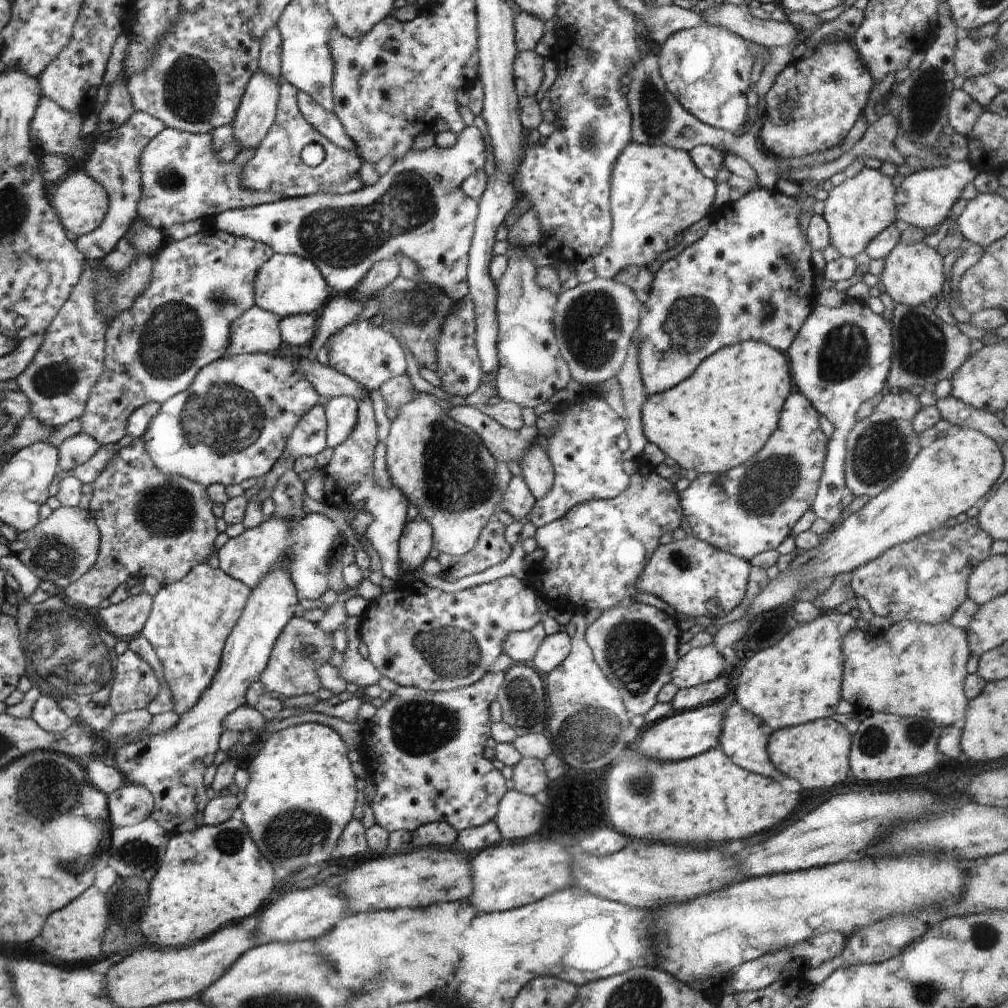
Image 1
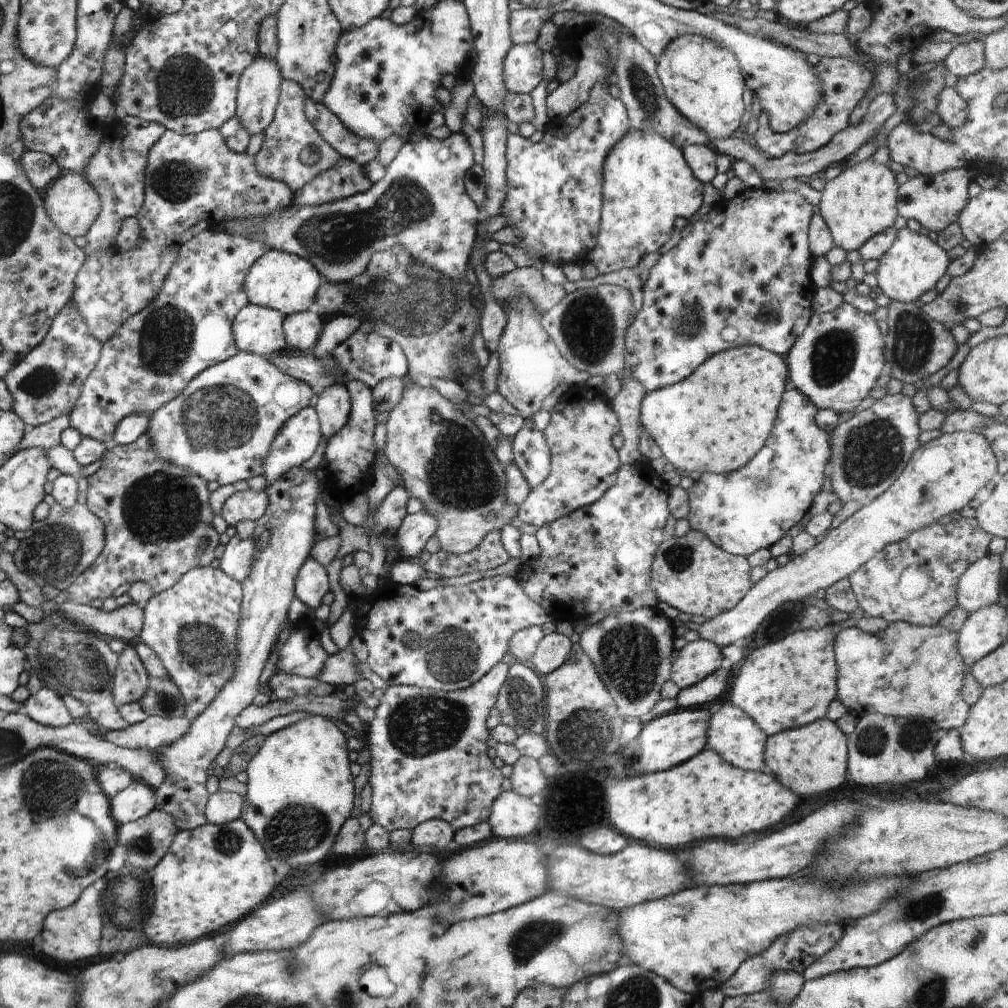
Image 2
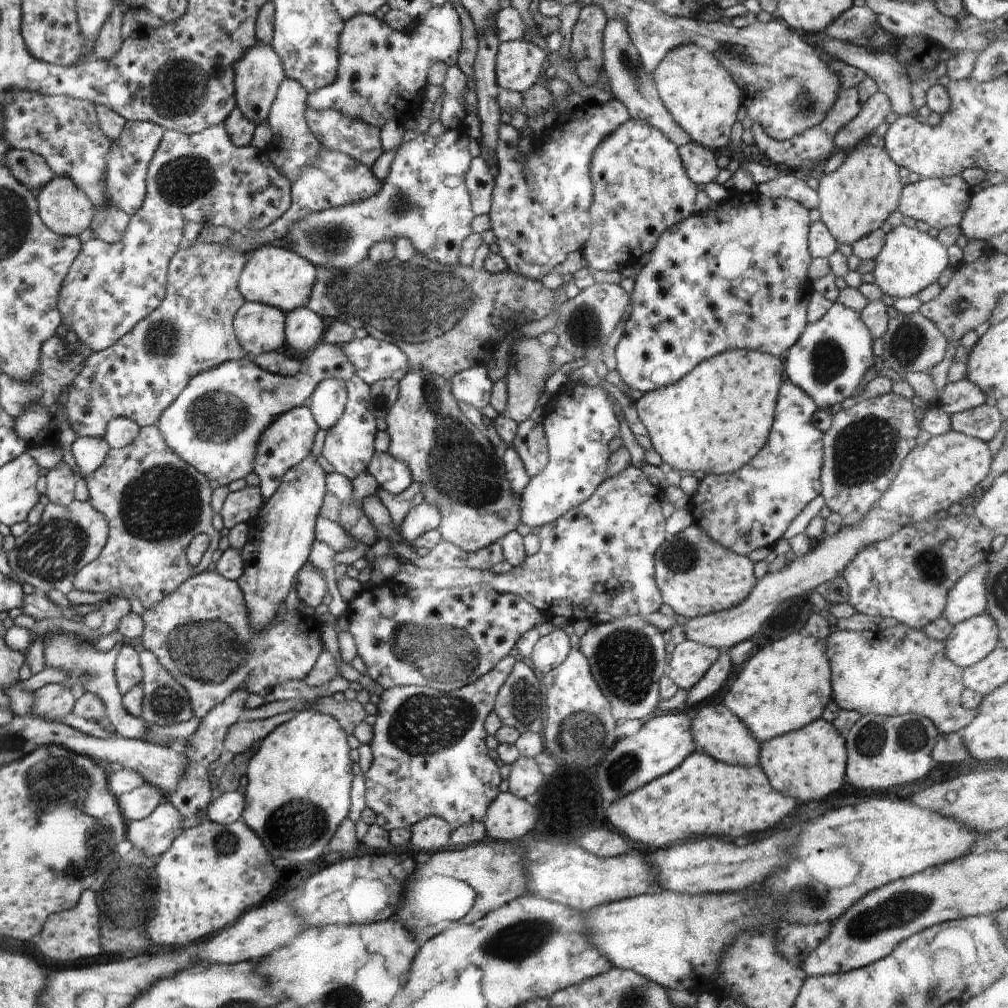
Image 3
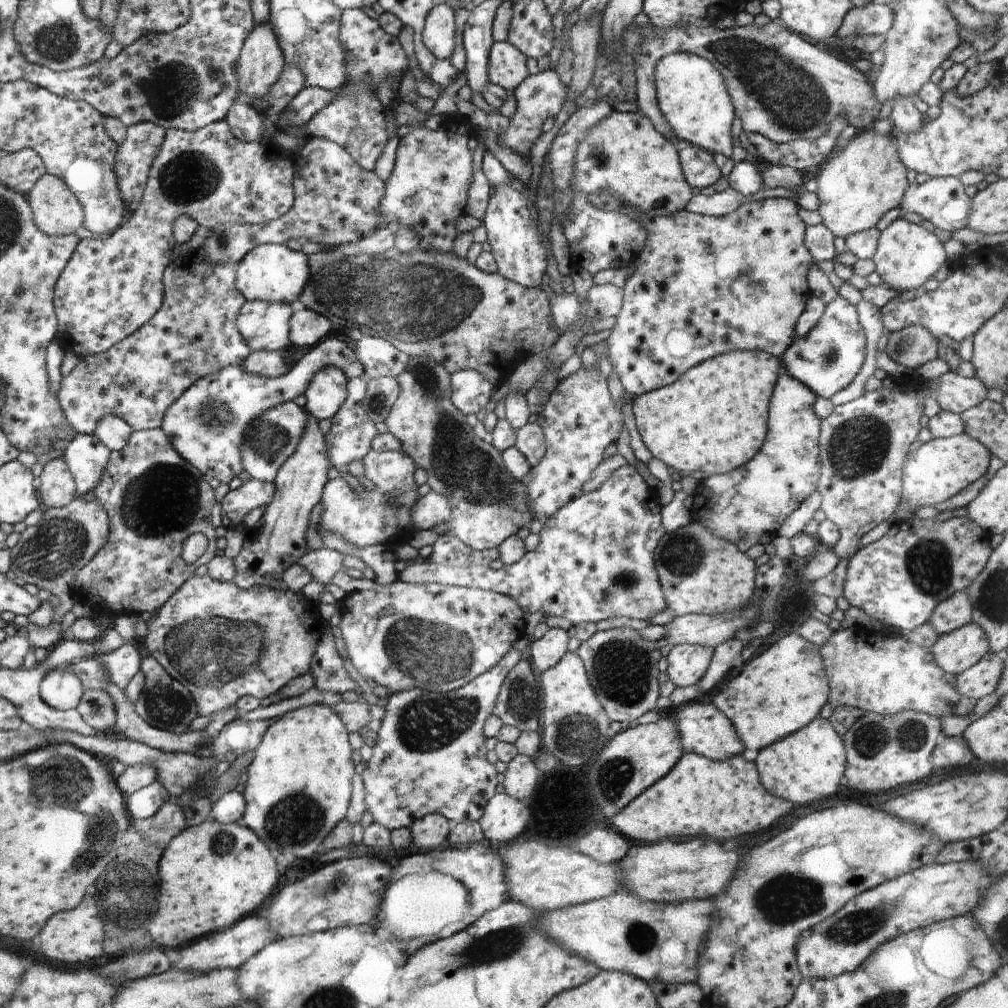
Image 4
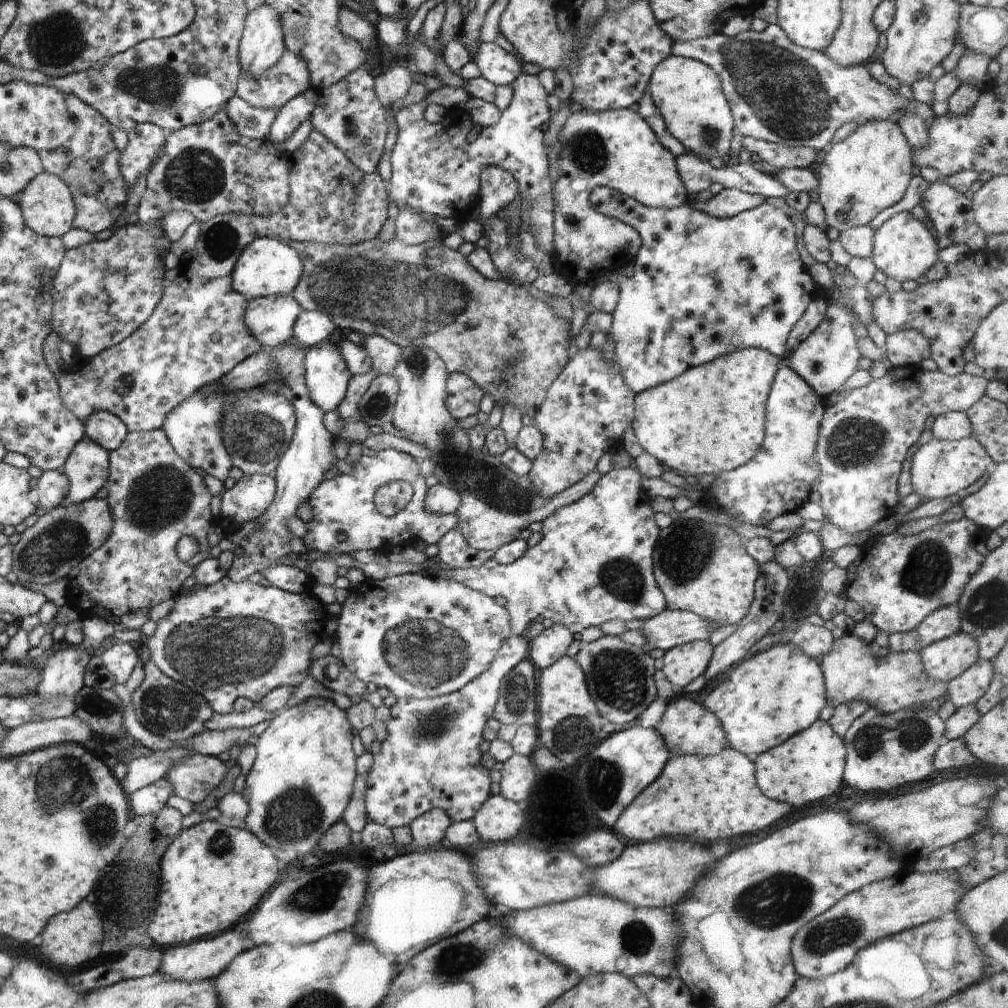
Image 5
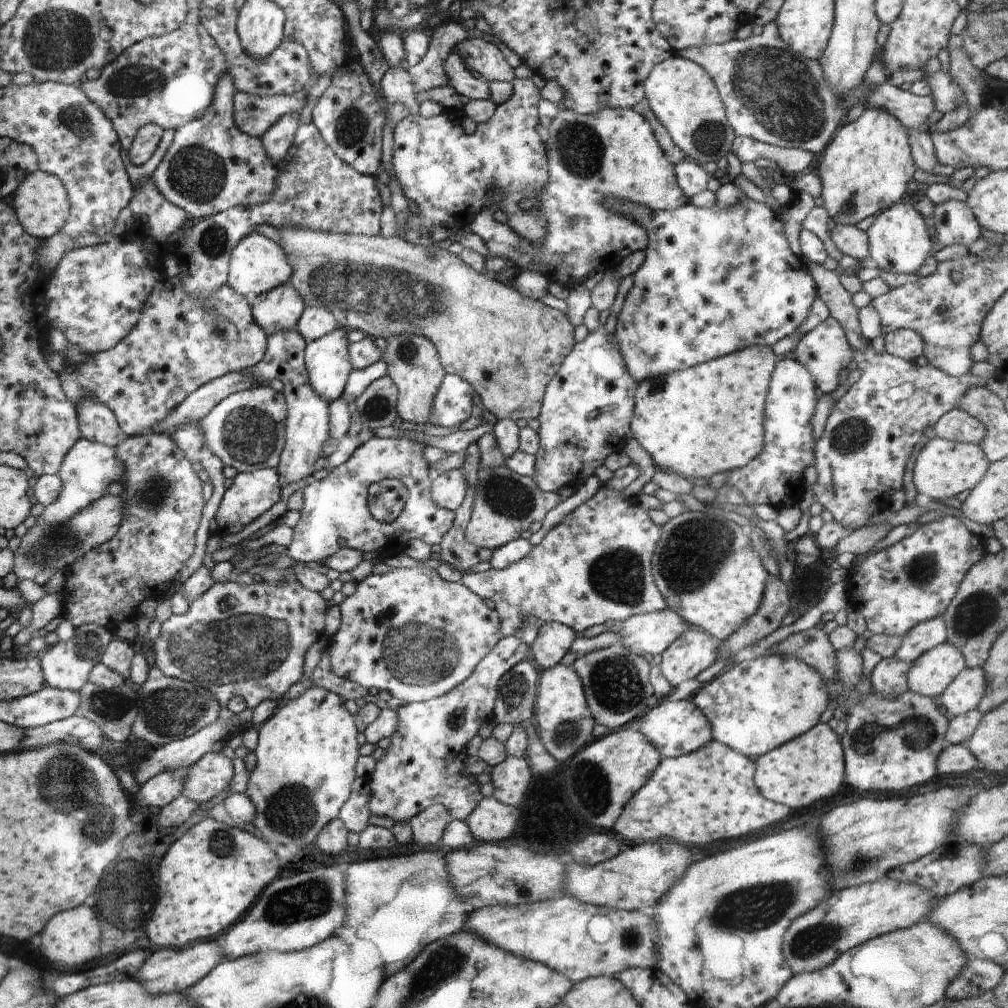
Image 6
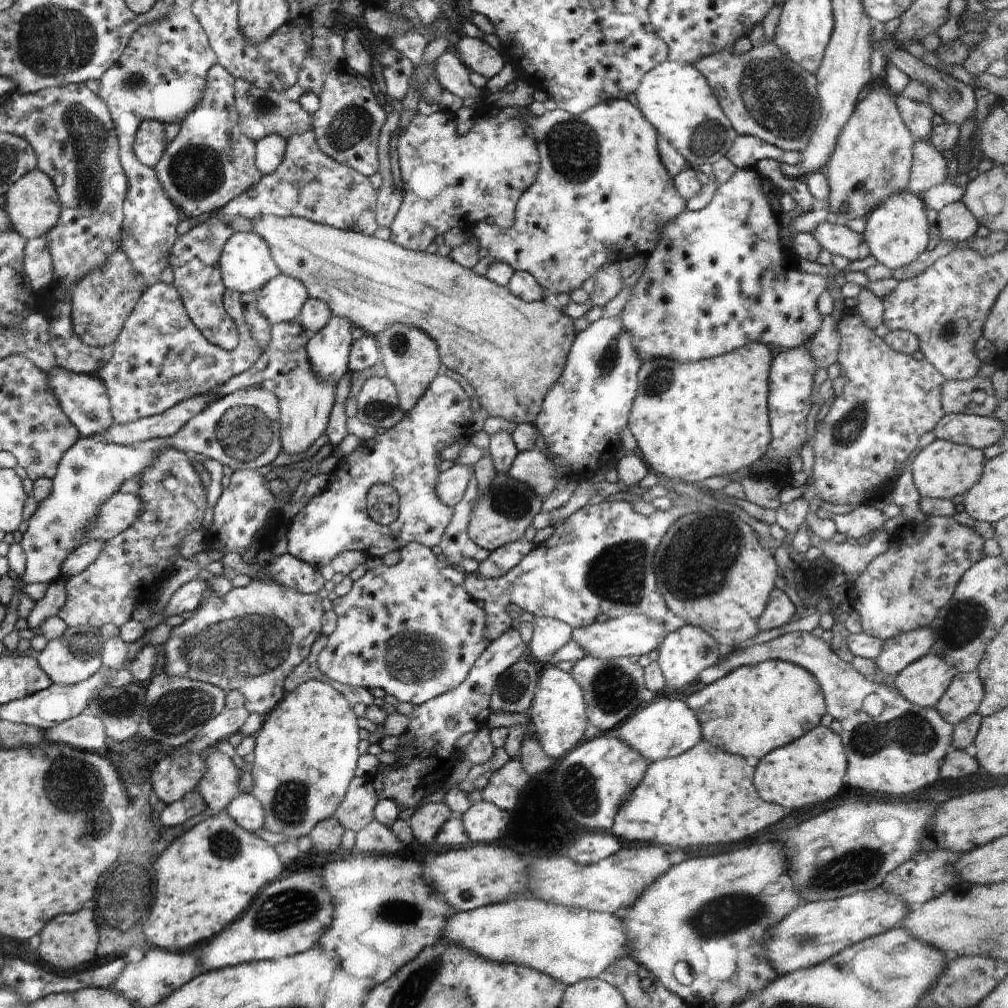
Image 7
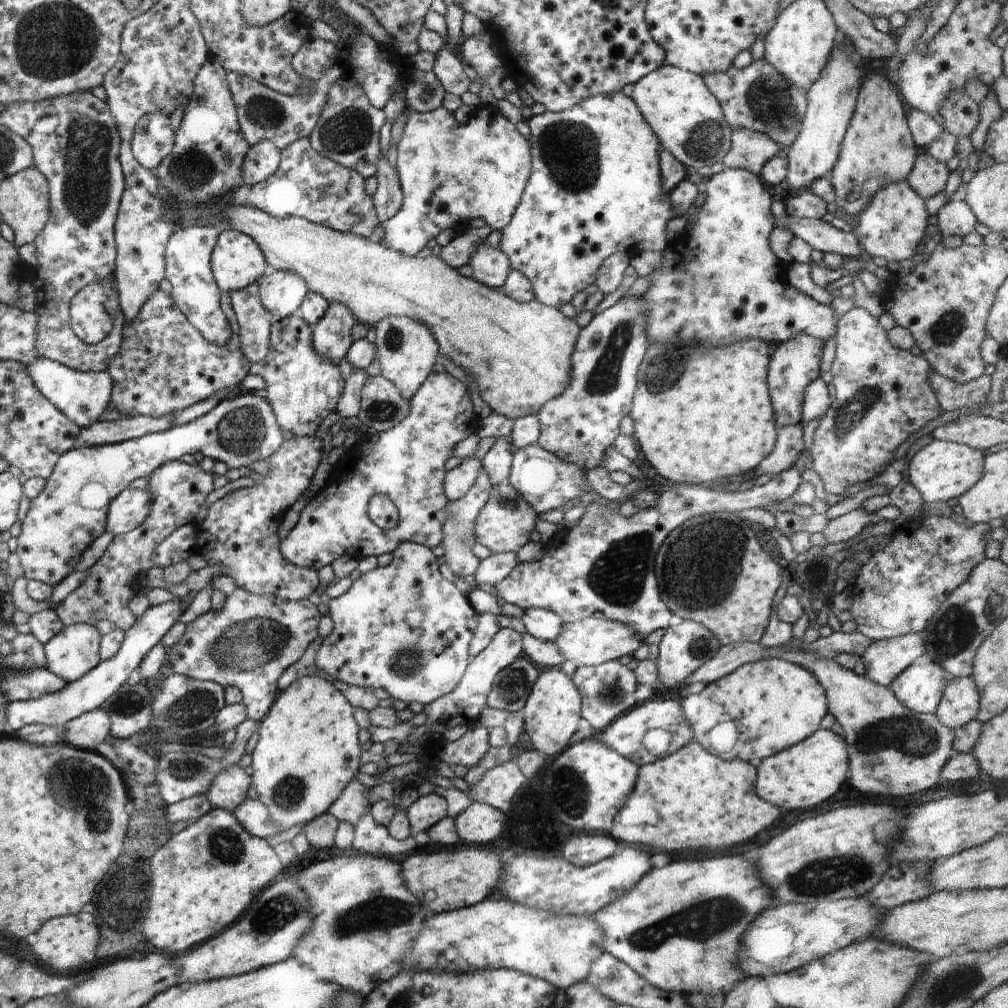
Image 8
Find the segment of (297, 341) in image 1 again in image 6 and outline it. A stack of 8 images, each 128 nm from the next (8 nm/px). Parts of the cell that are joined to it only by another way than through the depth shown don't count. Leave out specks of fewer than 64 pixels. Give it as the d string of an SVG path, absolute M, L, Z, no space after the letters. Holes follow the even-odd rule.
M317 305L307 307L302 312L296 331L308 342L332 333L338 326L334 316L326 308Z

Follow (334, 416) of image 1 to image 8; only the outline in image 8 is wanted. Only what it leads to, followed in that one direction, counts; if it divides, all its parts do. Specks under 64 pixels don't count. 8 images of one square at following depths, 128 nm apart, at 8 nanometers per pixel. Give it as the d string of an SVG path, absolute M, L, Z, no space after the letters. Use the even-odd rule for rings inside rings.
M330 303L322 319L312 328L316 355L339 364L353 344L351 331L356 324L358 321L346 304Z

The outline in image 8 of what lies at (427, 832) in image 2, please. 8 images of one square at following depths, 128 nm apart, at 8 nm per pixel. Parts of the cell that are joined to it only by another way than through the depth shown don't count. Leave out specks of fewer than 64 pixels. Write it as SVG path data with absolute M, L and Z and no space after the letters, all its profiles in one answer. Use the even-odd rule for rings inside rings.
M432 793L428 796L419 797L409 808L407 818L411 829L412 838L418 832L427 832L434 824L447 817L447 803L442 796Z

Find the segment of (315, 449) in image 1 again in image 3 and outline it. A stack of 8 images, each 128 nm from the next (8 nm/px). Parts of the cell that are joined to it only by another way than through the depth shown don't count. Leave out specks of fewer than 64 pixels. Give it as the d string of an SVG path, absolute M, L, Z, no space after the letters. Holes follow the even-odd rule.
M298 407L291 408L288 412L278 416L262 432L258 446L256 446L257 453L253 462L253 472L256 473L258 480L260 480L259 489L264 503L276 492L278 485L281 483L282 476L290 468L296 466L296 464L302 462L306 456L311 454L318 429L319 426L316 424L310 409L308 407Z

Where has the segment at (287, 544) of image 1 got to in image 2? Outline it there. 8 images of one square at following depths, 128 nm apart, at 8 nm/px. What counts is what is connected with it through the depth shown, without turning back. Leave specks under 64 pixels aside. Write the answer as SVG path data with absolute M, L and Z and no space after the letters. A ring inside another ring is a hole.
M236 534L226 544L219 568L230 578L242 583L252 572L252 562L256 552L258 548L253 537L238 538ZM311 555L298 570L295 594L300 602L314 611L322 604L322 597L330 590L326 569Z

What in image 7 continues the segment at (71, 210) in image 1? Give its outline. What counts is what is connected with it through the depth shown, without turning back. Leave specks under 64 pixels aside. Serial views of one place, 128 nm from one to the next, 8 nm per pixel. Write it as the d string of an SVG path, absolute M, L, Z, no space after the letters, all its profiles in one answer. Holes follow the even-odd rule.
M39 169L31 171L12 184L3 198L3 204L14 230L26 241L48 234L60 220L61 204L57 188Z

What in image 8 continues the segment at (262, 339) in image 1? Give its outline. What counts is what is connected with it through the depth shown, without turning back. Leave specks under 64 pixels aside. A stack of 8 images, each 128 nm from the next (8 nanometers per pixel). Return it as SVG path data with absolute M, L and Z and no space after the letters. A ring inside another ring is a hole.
M281 269L269 270L258 284L261 304L275 319L297 314L309 292L306 282L298 274Z

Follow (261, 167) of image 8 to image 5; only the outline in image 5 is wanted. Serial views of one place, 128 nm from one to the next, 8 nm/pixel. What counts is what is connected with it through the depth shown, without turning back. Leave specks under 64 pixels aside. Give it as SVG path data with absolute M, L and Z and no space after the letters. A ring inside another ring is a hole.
M310 88L307 92L296 96L279 108L272 124L268 139L274 142L284 142L294 131L310 118L318 98L318 91Z

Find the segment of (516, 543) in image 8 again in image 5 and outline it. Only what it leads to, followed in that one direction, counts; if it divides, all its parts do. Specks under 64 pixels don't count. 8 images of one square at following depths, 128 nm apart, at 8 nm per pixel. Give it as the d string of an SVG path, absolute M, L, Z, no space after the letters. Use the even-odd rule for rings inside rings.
M407 344L399 348L399 358L396 367L390 374L399 387L392 425L399 429L406 439L416 441L425 447L431 456L428 458L434 463L433 474L439 483L458 489L461 496L460 508L456 515L459 517L459 528L464 534L466 543L478 551L491 551L496 553L498 548L517 540L523 529L528 529L534 522L543 522L564 506L581 500L586 494L592 491L601 474L596 470L582 478L577 484L566 488L558 495L550 499L543 498L530 483L528 476L519 476L511 472L499 458L492 457L486 451L472 453L469 450L469 441L466 430L462 429L448 411L445 401L447 398L446 380L449 374L446 371L444 362L436 355L432 348L423 345Z

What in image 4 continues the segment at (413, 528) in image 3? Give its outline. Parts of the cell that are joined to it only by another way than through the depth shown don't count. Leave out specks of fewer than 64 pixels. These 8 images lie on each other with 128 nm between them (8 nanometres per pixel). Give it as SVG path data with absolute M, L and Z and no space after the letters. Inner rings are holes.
M430 490L416 501L412 508L412 526L414 532L436 528L450 520L450 499Z

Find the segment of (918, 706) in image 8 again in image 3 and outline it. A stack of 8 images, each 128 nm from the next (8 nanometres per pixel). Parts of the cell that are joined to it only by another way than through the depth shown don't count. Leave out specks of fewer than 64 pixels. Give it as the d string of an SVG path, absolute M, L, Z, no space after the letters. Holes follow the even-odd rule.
M987 613L972 616L951 627L944 646L950 662L962 669L972 666L1000 646L998 624Z

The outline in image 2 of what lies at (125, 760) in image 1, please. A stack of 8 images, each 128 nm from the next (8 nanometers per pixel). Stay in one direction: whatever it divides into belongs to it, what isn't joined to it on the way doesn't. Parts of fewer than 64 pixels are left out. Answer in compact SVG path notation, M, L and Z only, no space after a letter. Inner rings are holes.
M304 466L291 468L265 488L269 498L268 508L255 520L256 528L252 536L256 540L258 552L254 556L250 576L242 582L243 600L240 624L236 630L239 642L236 642L238 648L234 674L214 700L202 710L202 714L192 720L188 732L174 744L159 749L159 759L166 778L154 790L156 808L172 816L177 831L192 830L207 822L205 806L210 795L206 789L208 769L224 748L226 738L234 728L236 716L252 704L260 692L262 670L278 640L278 634L289 621L289 607L296 595L296 576L315 543L315 502L319 489L314 470Z

